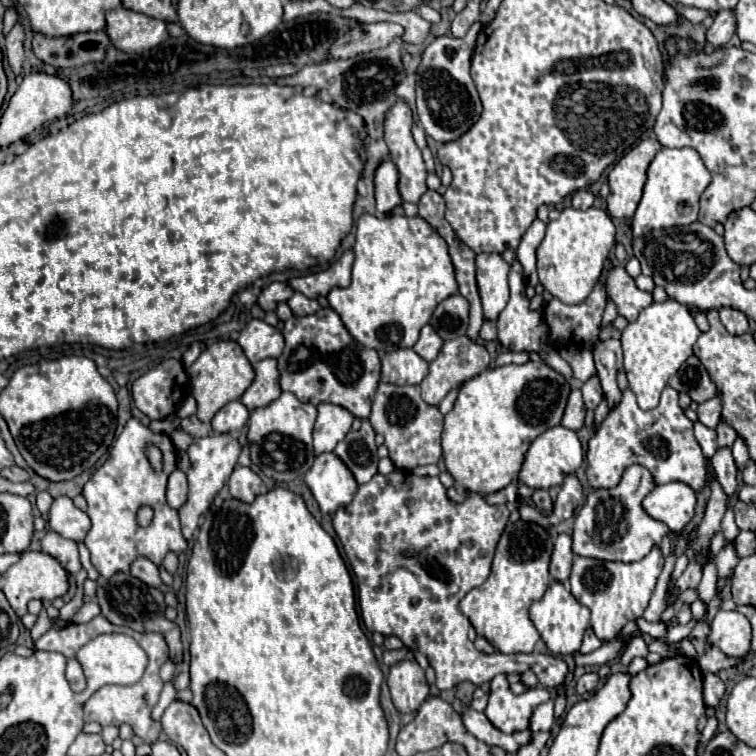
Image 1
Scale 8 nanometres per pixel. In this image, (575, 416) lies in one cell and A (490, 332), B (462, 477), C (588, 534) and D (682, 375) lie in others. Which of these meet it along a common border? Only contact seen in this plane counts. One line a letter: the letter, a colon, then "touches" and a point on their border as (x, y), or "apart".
A: apart
B: touches (565, 407)
C: apart
D: apart

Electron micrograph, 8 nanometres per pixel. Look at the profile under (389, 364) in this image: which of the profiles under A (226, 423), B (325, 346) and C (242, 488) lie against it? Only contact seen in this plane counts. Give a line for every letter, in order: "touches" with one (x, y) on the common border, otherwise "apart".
A: apart
B: touches (380, 368)
C: apart

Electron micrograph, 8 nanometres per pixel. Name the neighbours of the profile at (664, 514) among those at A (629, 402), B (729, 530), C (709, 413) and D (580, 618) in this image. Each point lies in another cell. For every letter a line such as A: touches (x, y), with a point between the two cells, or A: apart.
A: touches (678, 481)
B: apart
C: apart
D: apart

